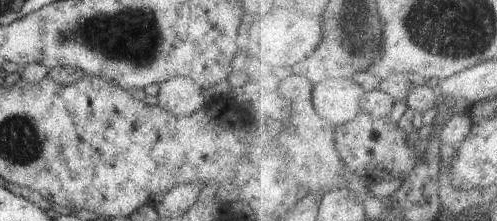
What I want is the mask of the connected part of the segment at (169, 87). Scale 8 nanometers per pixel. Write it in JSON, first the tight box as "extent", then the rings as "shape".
{"extent":[157,77,208,117],"shape":[[[173,77],[160,84],[157,98],[161,108],[178,117],[189,116],[208,105],[203,88],[187,77]]]}

